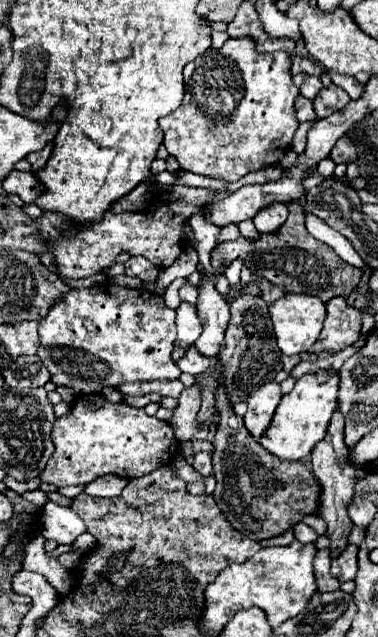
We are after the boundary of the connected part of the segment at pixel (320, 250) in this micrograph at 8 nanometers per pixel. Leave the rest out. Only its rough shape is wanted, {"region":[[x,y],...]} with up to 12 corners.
{"region":[[289,205],[277,233],[239,237],[211,253],[289,293],[349,297],[359,269],[305,229]]}

